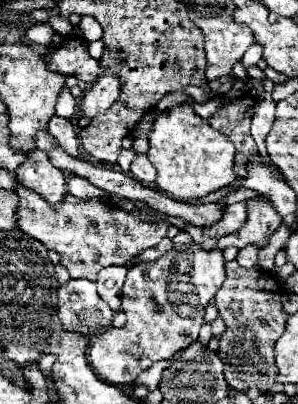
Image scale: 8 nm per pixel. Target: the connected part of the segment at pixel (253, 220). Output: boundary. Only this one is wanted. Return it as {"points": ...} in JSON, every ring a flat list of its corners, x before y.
{"points":[[256,196,256,198,250,198,246,200,246,206,248,206,248,220,246,224,226,236,226,238,220,238,216,248,218,250,224,250,228,246,236,246,236,248,244,248,248,244,256,244,256,246,264,246,270,238,270,234,280,226,280,214,274,210,274,204,264,198,264,196]]}

